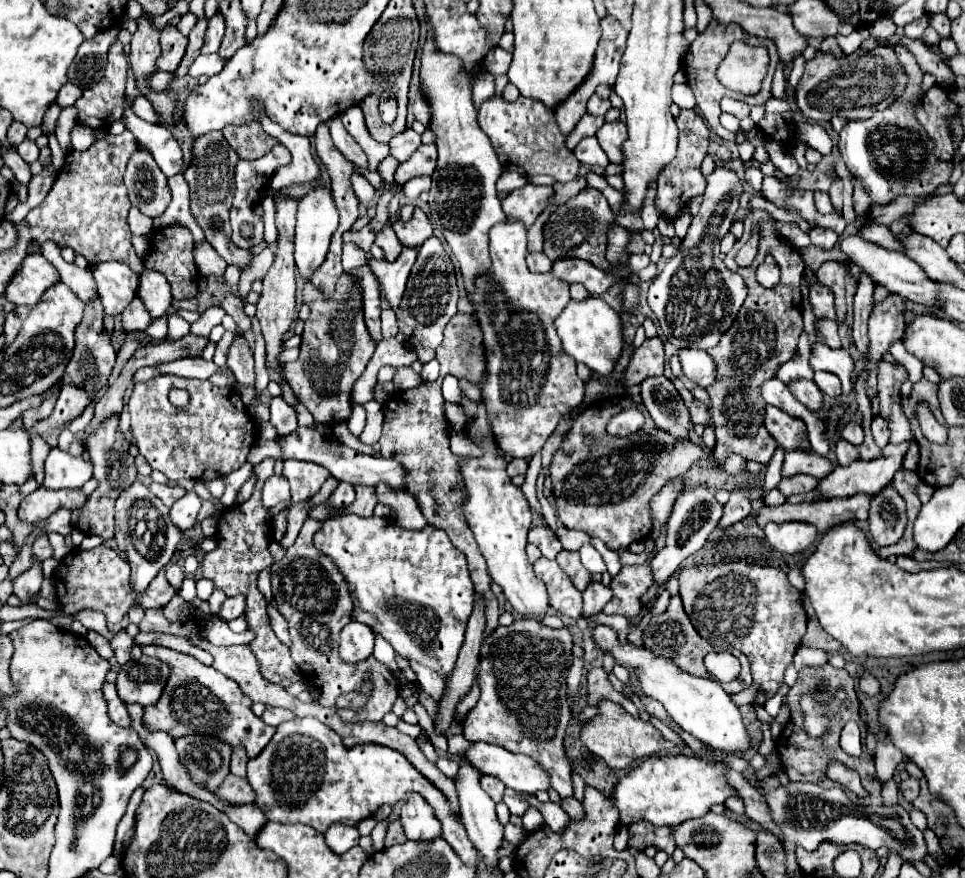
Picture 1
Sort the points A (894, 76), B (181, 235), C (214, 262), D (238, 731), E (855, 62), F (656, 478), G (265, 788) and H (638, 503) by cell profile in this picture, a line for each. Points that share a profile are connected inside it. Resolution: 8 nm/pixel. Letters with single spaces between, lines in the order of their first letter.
A E
B
C
D
F H
G

